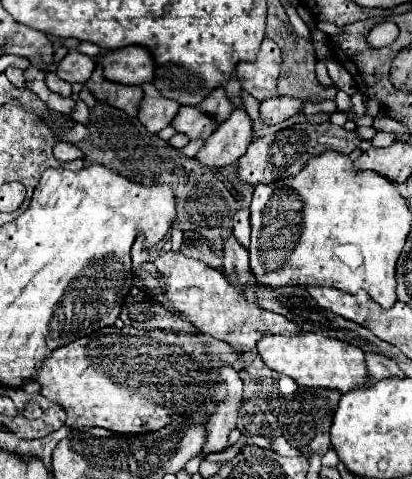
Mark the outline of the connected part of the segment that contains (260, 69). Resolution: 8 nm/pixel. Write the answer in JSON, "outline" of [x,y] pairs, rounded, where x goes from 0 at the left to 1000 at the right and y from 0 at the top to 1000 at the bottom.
{"outline":[[[641,79],[626,121],[617,129],[583,129],[573,138],[573,159],[587,184],[617,205],[626,209],[665,205],[675,200],[670,167],[680,154],[680,134],[684,134],[684,117],[675,92],[655,79]]]}

